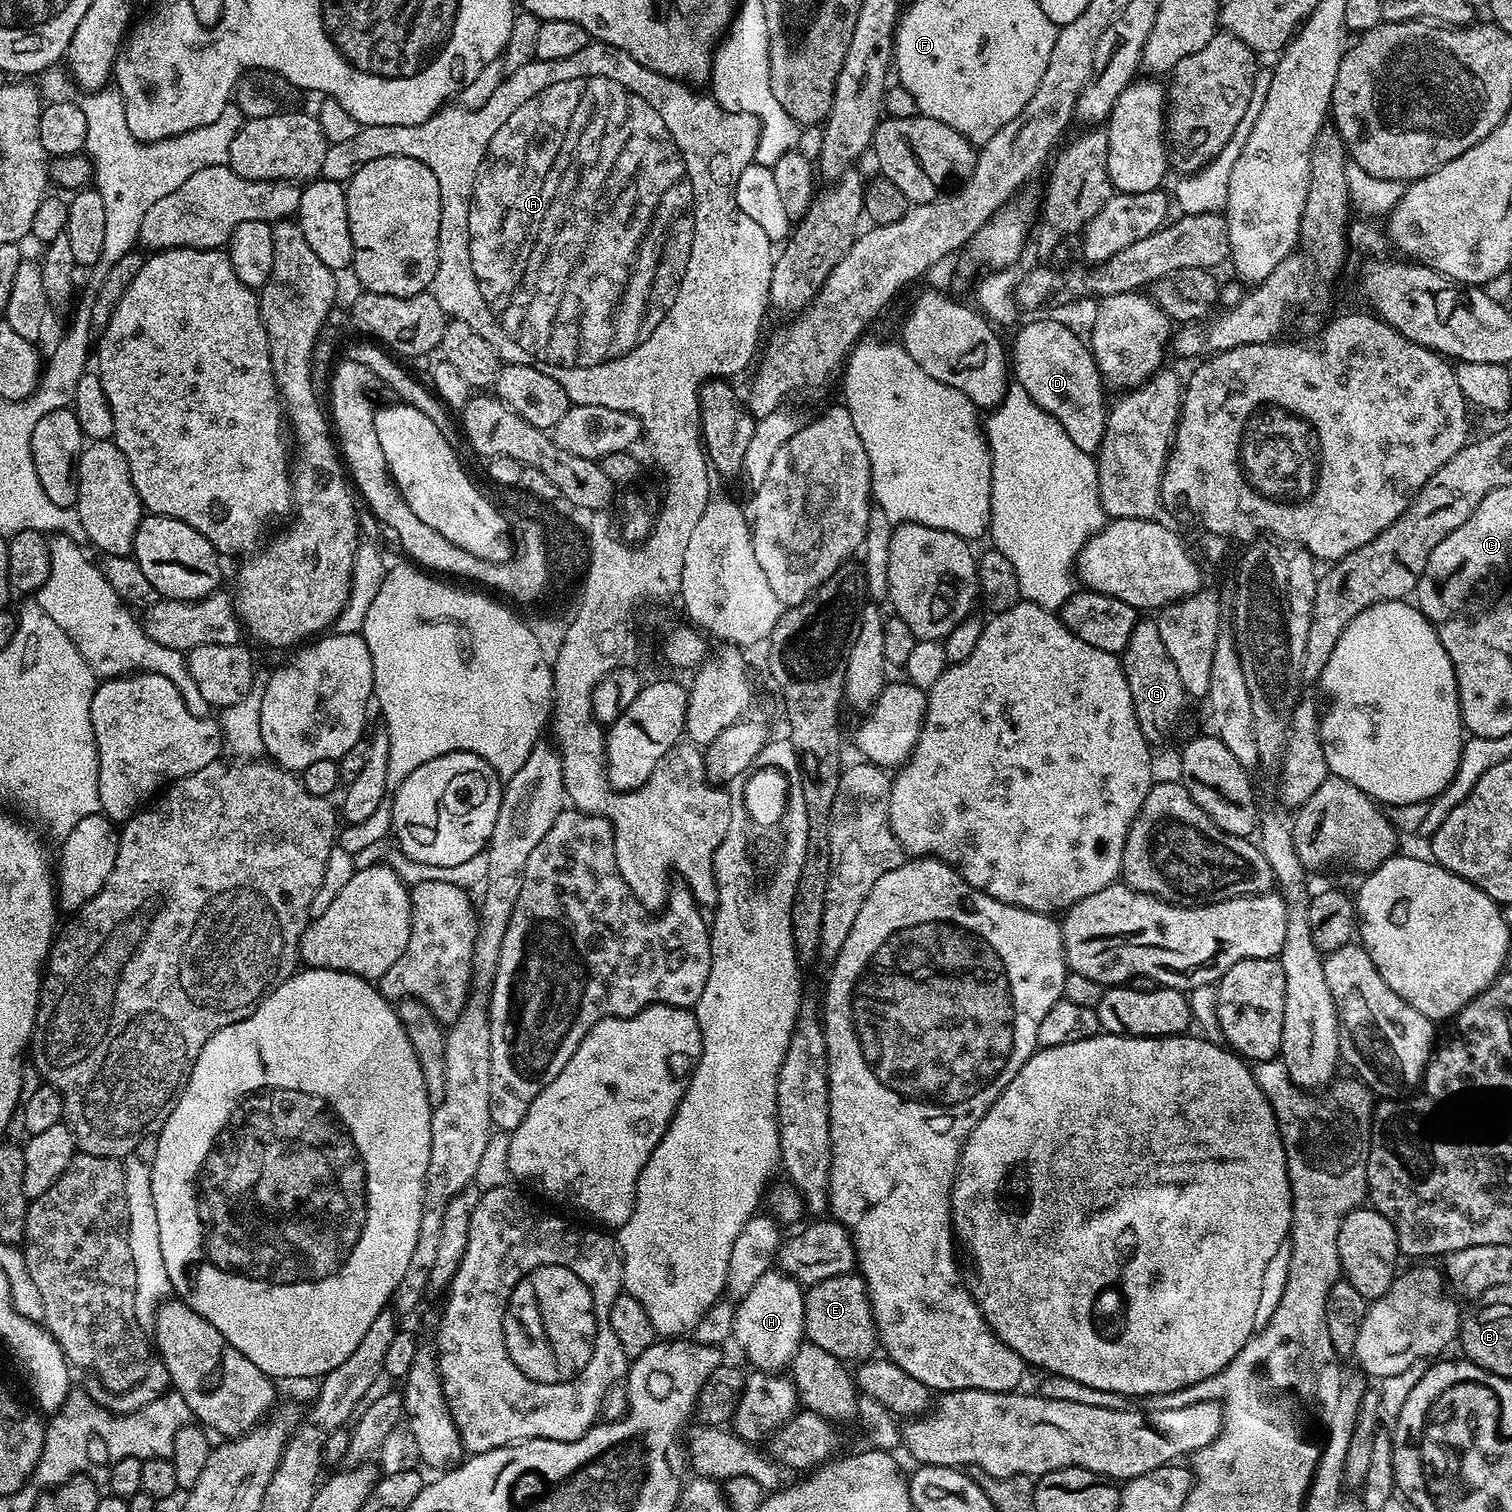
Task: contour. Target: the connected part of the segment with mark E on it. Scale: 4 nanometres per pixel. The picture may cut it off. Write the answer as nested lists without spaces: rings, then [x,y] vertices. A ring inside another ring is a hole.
[[[858,1274],[838,1275],[811,1285],[804,1293],[804,1334],[839,1360],[869,1359],[877,1351],[878,1337],[864,1279]]]

